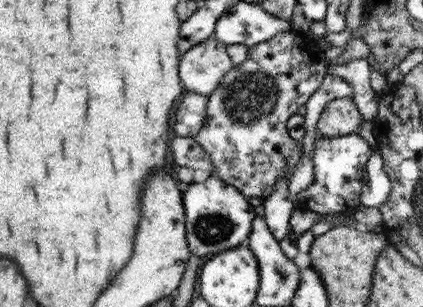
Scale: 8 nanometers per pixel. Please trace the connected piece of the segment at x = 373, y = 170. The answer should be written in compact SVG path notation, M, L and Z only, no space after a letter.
M375 149L368 159L362 179L361 204L365 207L379 208L388 200L391 180L383 169L383 160Z

